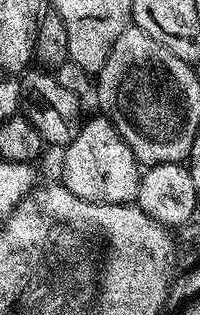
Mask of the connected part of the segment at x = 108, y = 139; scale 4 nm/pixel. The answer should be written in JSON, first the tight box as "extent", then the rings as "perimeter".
{"extent":[61,115,142,205],"perimeter":[[[96,115],[77,130],[75,139],[64,146],[65,158],[61,161],[61,177],[66,189],[79,199],[104,205],[128,205],[136,202],[142,170],[119,131],[104,115]]]}

